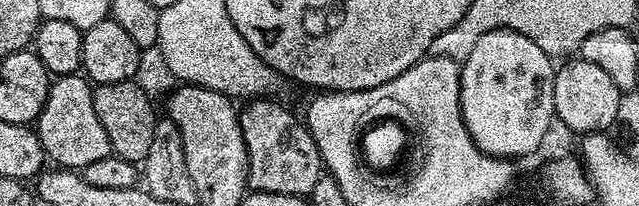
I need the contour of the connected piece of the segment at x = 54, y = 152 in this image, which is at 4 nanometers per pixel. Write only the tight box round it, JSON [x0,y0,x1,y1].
[35,75,111,170]

